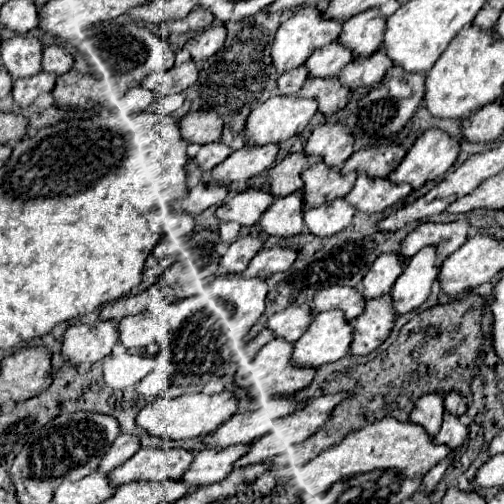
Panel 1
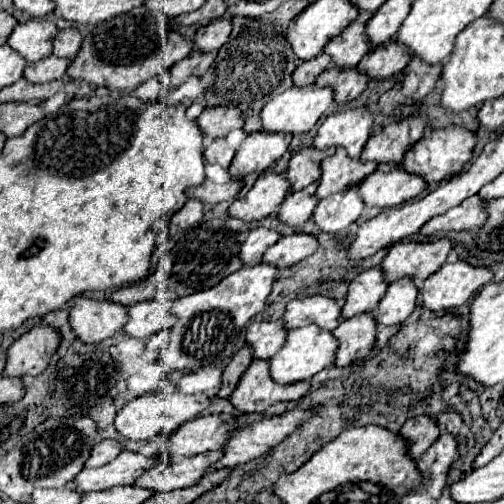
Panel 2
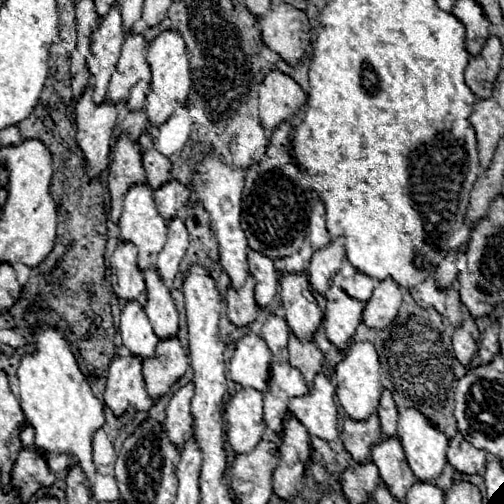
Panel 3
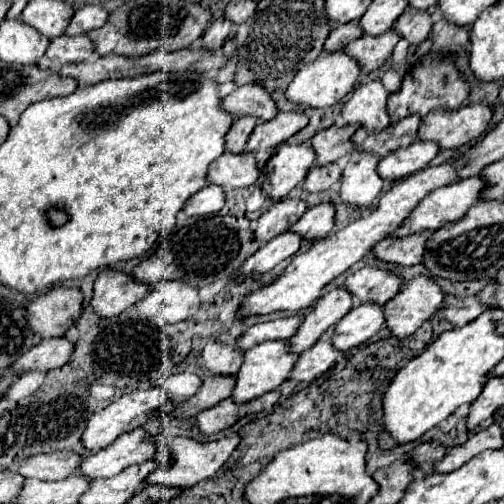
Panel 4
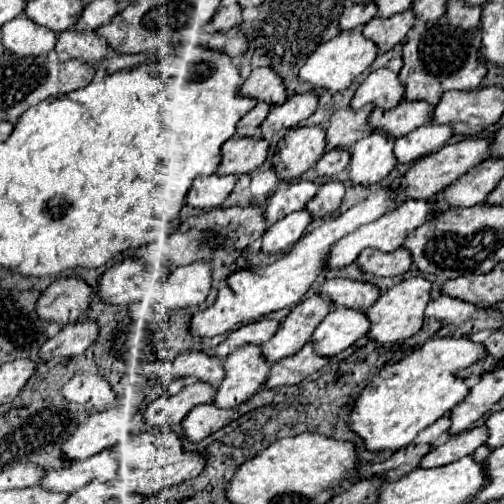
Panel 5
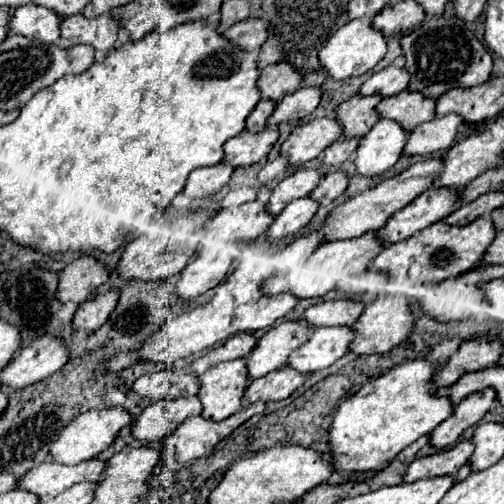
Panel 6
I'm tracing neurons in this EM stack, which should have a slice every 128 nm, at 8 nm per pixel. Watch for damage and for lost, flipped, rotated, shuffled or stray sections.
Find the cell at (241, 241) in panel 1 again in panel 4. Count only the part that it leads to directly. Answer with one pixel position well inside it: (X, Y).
(283, 215)

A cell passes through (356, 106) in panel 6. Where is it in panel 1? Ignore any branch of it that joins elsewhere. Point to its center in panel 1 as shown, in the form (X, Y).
(285, 179)

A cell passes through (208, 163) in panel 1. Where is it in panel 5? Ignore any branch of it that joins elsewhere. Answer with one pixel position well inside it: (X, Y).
(260, 113)

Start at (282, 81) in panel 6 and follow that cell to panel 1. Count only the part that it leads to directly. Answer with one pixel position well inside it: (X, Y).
(200, 127)

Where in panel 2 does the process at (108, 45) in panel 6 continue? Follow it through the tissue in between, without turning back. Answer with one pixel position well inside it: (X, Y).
(52, 68)

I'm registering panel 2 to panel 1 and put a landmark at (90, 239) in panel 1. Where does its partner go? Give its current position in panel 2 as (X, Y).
(88, 235)

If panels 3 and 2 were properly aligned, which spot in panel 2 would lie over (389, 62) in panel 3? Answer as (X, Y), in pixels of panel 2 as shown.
(19, 227)

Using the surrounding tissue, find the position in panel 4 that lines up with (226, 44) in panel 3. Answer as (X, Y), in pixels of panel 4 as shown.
(84, 377)

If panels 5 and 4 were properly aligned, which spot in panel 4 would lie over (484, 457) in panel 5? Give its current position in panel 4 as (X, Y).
(483, 462)

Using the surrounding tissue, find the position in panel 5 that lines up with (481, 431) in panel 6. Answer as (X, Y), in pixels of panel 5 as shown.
(478, 425)

